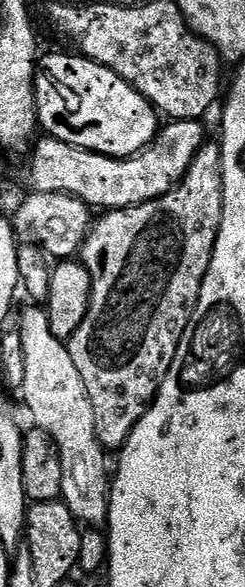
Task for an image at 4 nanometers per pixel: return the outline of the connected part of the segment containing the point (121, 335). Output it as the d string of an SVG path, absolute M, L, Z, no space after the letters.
M202 146L186 177L168 195L130 209L112 209L93 222L80 250L80 260L92 275L92 299L84 323L70 337L72 360L95 411L96 435L107 451L121 450L136 423L158 398L160 387L176 359L180 339L200 299L224 211L222 146Z

